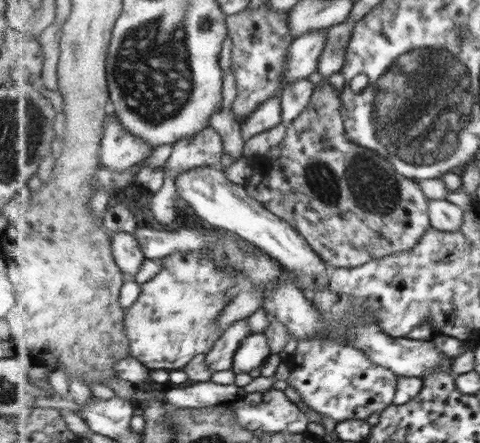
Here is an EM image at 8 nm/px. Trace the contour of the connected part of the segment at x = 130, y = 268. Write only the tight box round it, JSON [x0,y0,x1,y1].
[112,232,146,279]

